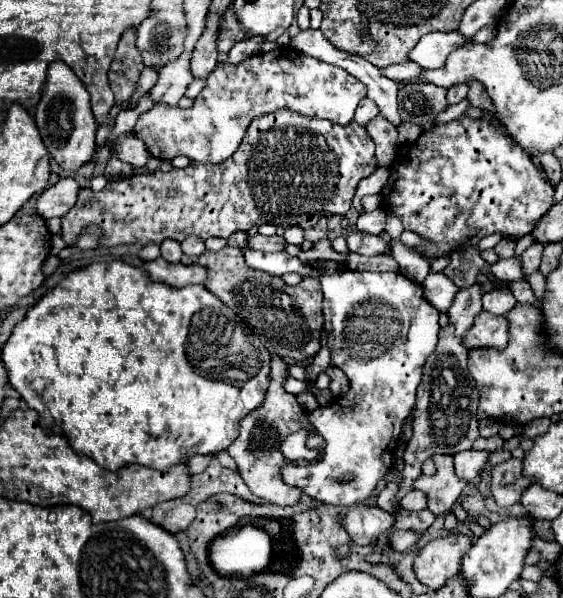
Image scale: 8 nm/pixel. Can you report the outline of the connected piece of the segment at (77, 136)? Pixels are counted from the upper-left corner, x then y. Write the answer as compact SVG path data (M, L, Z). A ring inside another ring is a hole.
M51 62L45 92L41 102L35 108L35 124L39 128L41 140L49 150L49 156L65 170L77 172L83 164L87 164L95 154L95 130L97 124L93 120L89 94L79 78L71 72L63 62Z

